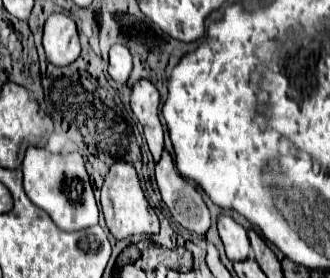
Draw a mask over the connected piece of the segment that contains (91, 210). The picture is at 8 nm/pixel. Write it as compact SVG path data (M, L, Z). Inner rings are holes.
M28 147L24 163L24 191L28 199L44 209L52 221L64 231L80 231L98 223L98 205L86 173L86 163L80 153L58 155L46 147ZM78 187L78 189L76 189Z

